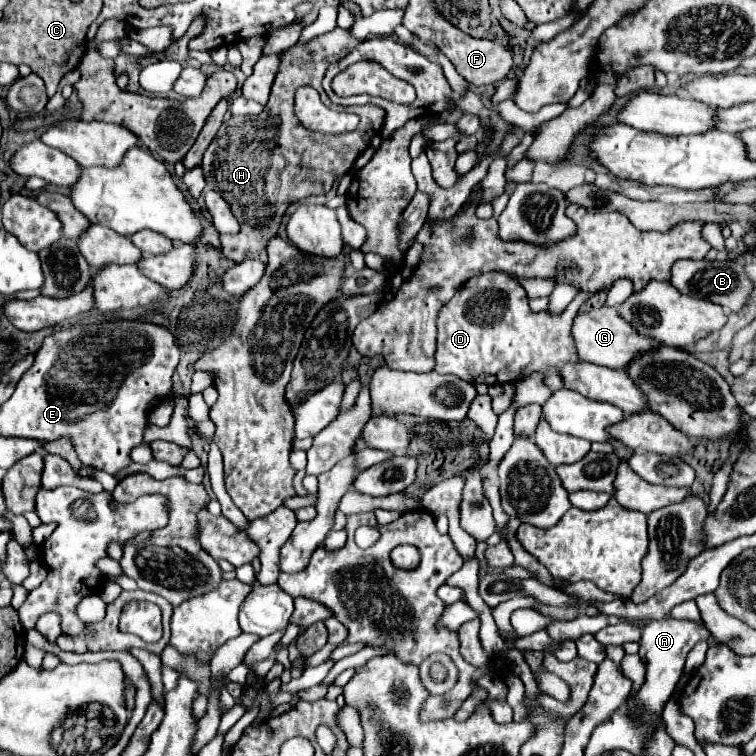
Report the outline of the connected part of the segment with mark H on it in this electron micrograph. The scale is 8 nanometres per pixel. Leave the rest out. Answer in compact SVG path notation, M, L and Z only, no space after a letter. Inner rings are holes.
M336 27L330 33L318 35L308 43L296 43L282 51L280 67L272 83L270 101L264 111L256 117L230 117L218 129L214 141L204 153L202 171L208 189L216 189L230 205L234 217L240 221L240 231L236 235L220 235L220 245L224 257L234 263L244 257L256 257L266 263L266 245L278 233L278 225L288 207L310 195L326 195L332 189L336 177L342 177L352 167L352 161L364 147L368 147L370 137L376 135L384 123L384 111L380 107L346 107L340 111L352 111L360 117L356 131L348 135L324 135L312 133L300 127L300 121L292 115L294 91L298 85L314 87L324 103L330 103L320 81L330 61L336 63L352 47L360 43L352 39L348 31ZM266 169L268 169L268 197L266 197Z

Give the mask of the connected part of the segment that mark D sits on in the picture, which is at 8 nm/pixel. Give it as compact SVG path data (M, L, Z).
M482 273L472 279L468 279L456 295L442 305L438 311L436 327L438 327L438 337L436 337L436 373L442 375L456 375L462 381L468 381L472 385L494 385L494 383L510 383L524 379L530 373L542 371L546 365L550 367L562 367L568 361L578 361L576 349L572 347L572 337L570 337L570 327L572 319L580 311L580 307L588 301L585 293L578 293L572 303L564 309L564 313L554 315L548 311L534 313L528 307L526 291L518 285L518 281L506 273Z

